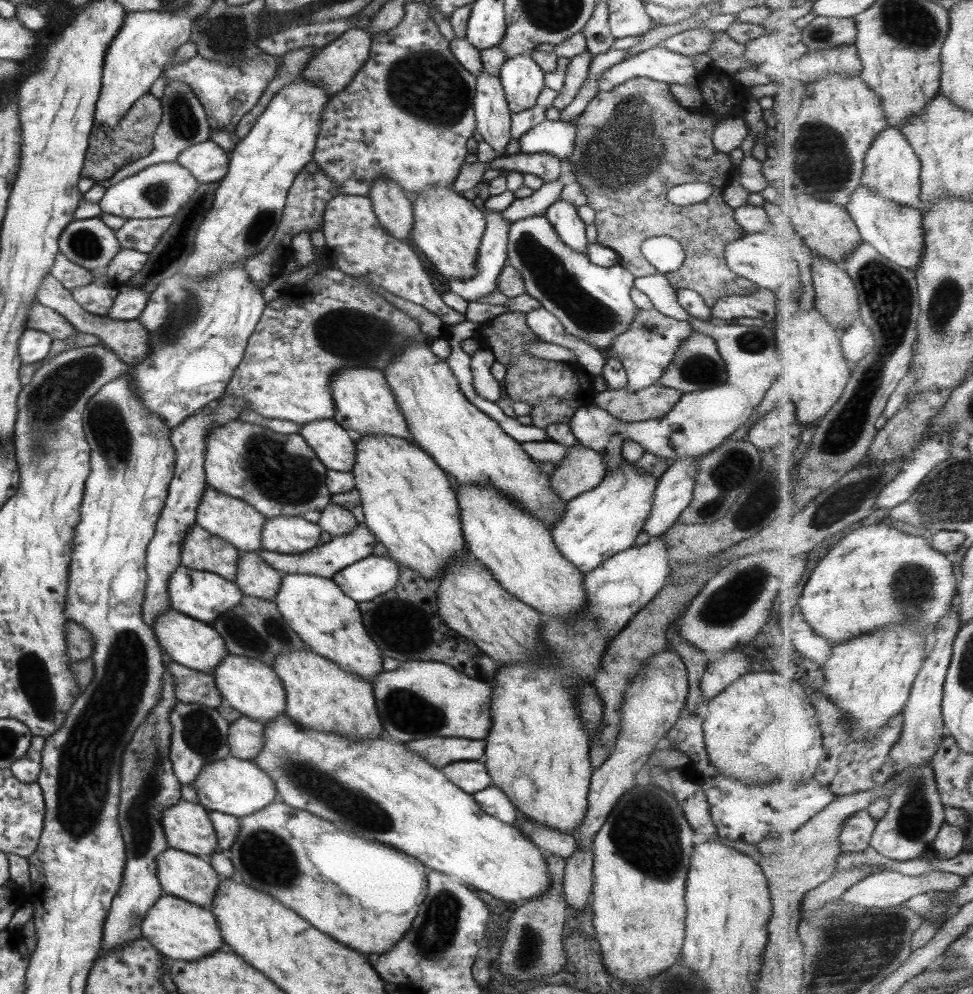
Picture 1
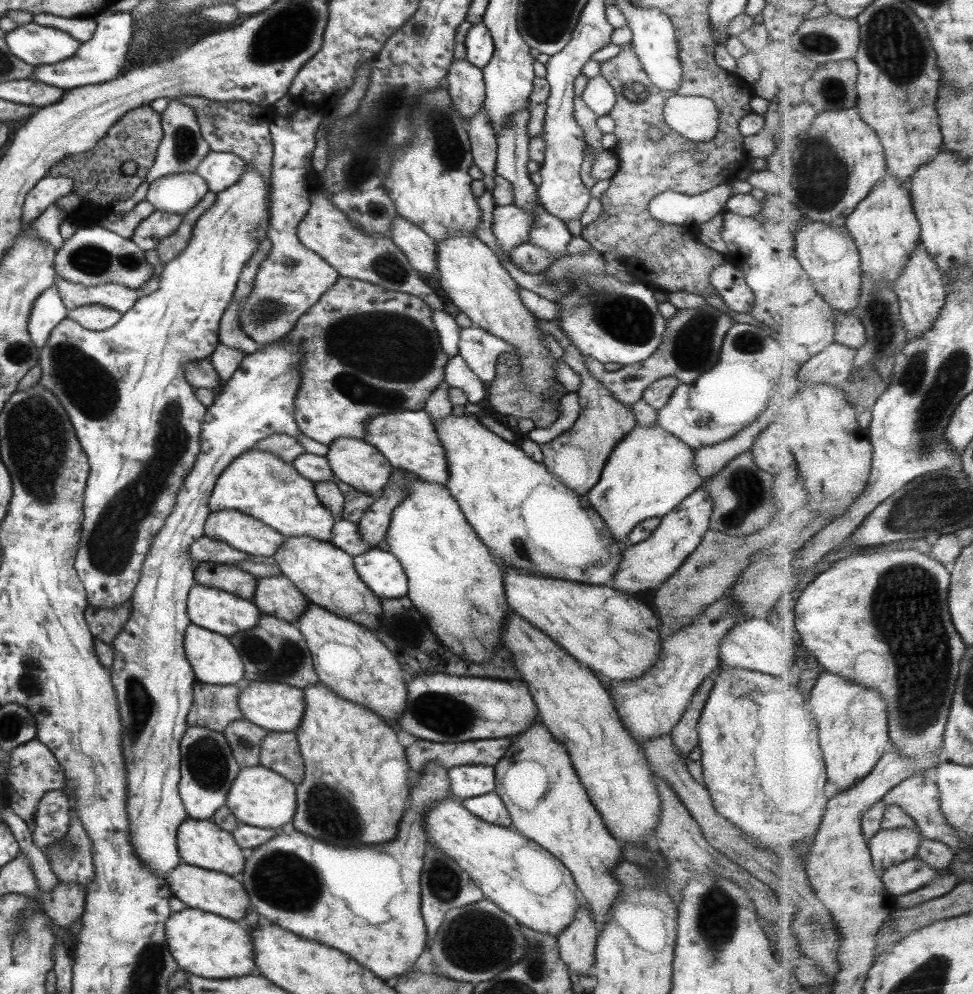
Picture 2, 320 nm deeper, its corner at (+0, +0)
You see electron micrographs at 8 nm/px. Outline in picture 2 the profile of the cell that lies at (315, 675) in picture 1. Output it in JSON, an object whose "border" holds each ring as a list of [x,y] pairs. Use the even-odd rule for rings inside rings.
{"border":[[[321,682],[310,684],[303,688],[303,692],[304,713],[300,725],[294,730],[304,764],[303,779],[296,785],[294,830],[315,840],[331,842],[331,846],[337,848],[391,842],[405,812],[405,800],[410,795],[413,776],[395,731],[374,712],[337,696]]]}

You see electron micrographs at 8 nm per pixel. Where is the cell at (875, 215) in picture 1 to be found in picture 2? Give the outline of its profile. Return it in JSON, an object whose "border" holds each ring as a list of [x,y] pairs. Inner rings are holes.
{"border":[[[920,242],[910,258],[908,267],[899,275],[893,286],[899,297],[903,322],[906,324],[907,341],[914,340],[916,336],[929,330],[945,307],[948,290],[944,277],[926,245]]]}

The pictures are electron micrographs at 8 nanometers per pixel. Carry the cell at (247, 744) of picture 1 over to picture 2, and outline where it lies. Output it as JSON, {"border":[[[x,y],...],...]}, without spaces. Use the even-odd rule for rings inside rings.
{"border":[[[268,731],[262,737],[258,764],[298,785],[303,779],[304,764],[294,731]]]}

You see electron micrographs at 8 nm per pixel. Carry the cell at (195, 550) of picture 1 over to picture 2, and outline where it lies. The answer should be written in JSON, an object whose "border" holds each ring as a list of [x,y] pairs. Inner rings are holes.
{"border":[[[203,562],[192,571],[195,583],[234,593],[243,600],[251,601],[256,591],[256,578],[235,566]]]}

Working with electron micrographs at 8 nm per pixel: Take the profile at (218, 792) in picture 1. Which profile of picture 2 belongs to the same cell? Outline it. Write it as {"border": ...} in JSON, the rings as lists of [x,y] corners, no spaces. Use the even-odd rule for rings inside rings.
{"border":[[[261,765],[240,768],[231,783],[225,805],[239,823],[257,828],[277,830],[281,824],[292,822],[296,811],[296,785]]]}

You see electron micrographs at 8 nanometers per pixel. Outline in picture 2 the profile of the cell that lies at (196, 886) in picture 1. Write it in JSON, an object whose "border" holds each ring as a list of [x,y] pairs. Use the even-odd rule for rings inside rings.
{"border":[[[180,862],[175,868],[171,869],[171,872],[168,872],[166,879],[172,896],[186,904],[189,908],[210,912],[211,914],[238,922],[241,922],[252,908],[243,885],[227,874]]]}

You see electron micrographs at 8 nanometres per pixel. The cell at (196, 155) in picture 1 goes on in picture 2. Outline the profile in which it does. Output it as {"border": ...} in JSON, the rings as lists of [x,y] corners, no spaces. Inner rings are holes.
{"border":[[[227,152],[207,153],[203,161],[199,162],[195,174],[206,183],[209,192],[221,192],[235,184],[243,172],[243,160]]]}

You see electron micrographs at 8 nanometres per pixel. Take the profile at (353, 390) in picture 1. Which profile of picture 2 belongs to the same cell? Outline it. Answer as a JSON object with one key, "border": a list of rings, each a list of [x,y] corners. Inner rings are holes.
{"border":[[[423,410],[380,413],[366,421],[364,440],[376,448],[393,469],[401,469],[417,478],[445,486],[448,479],[444,448],[436,435],[434,424]]]}

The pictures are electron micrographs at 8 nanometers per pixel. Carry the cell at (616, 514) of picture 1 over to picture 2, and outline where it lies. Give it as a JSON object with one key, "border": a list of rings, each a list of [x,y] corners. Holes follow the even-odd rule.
{"border":[[[657,423],[650,427],[635,425],[611,449],[598,481],[586,492],[585,499],[605,524],[611,538],[618,542],[626,538],[639,522],[647,518],[661,518],[673,511],[702,484],[703,480],[696,471],[692,447],[664,431]]]}

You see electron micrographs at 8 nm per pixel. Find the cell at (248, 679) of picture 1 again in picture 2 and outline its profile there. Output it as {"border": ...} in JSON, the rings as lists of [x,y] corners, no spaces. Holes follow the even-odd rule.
{"border":[[[261,680],[244,683],[247,685],[239,693],[237,706],[244,718],[251,724],[273,732],[291,732],[300,725],[304,713],[304,692],[302,689]]]}

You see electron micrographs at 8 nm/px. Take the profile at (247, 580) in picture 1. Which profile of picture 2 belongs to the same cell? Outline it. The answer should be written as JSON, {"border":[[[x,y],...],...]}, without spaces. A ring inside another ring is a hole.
{"border":[[[280,574],[256,578],[256,591],[251,601],[260,613],[293,624],[297,624],[309,603],[297,587]]]}

